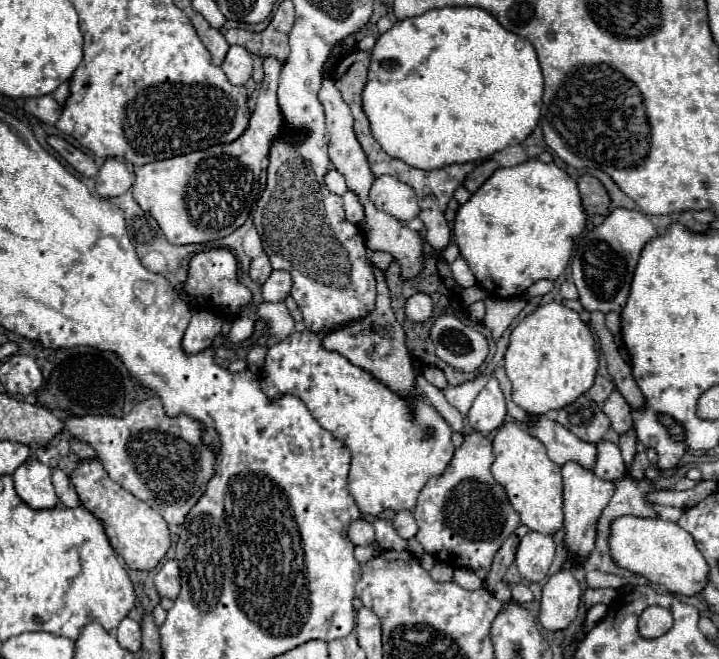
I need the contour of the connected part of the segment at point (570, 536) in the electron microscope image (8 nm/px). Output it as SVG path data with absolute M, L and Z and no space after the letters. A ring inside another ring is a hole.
M566 461L562 465L562 477L564 477L564 529L566 529L564 543L568 551L578 557L578 563L584 563L594 549L596 523L614 495L614 483L596 477L590 469L584 469L576 461Z

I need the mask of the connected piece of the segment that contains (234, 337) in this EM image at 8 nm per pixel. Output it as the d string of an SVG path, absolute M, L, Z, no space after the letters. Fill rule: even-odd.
M242 315L242 317L238 317L238 319L232 323L232 329L230 329L228 339L234 341L234 343L248 339L248 337L254 333L254 323L256 323L256 319L254 319L252 315Z

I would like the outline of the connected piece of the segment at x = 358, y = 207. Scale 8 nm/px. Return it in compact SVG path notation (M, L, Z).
M346 191L344 193L344 211L346 211L346 219L358 227L364 225L364 205L362 201L358 201L358 195L354 191Z

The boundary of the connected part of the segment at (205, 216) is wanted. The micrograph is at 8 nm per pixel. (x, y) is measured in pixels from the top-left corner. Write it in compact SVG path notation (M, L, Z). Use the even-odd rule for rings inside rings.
M272 57L264 59L266 75L260 83L256 109L250 115L250 123L242 137L226 145L214 145L210 149L148 163L136 169L136 181L132 187L134 199L144 213L158 221L162 233L172 245L210 243L228 237L232 231L242 227L258 203L260 173L266 169L270 145L282 137L288 137L290 145L298 145L310 135L306 131L290 133L286 129L276 97L280 69L280 61Z

